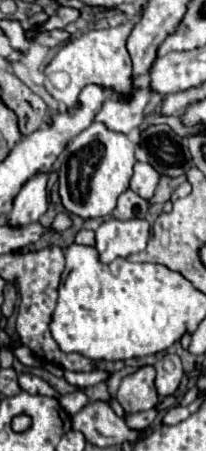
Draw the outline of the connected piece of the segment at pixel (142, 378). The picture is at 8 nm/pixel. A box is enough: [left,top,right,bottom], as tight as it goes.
[116,365,158,413]

